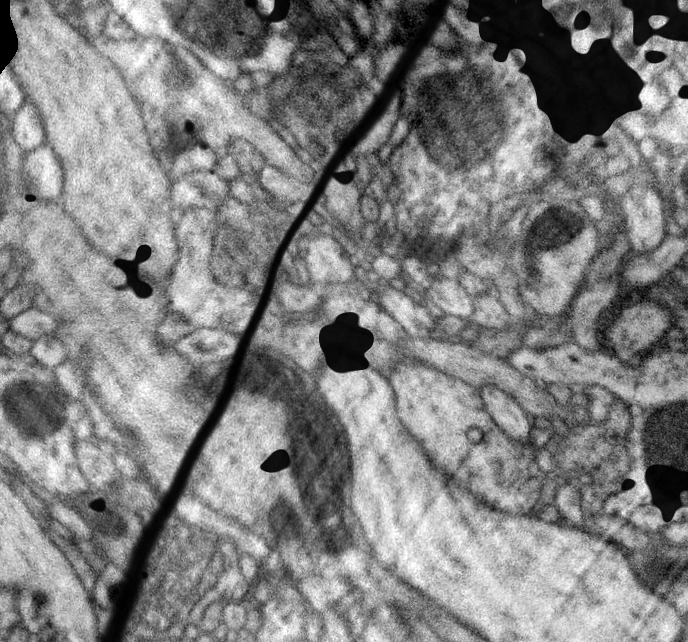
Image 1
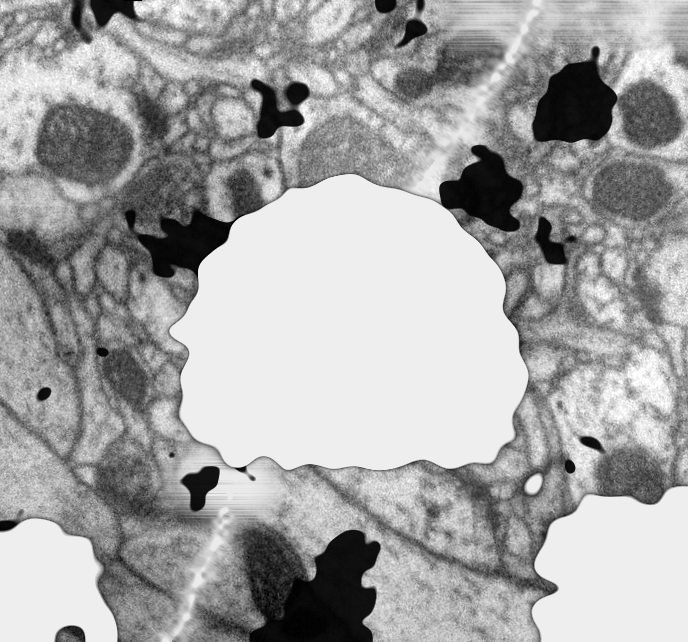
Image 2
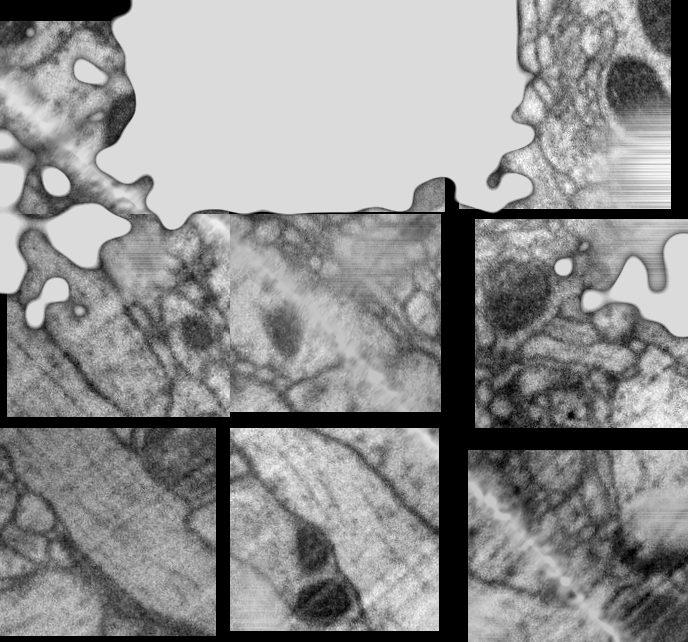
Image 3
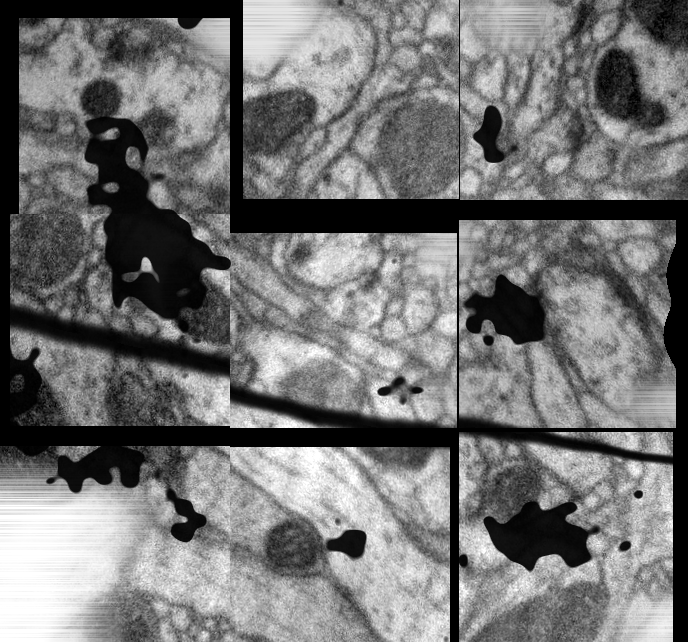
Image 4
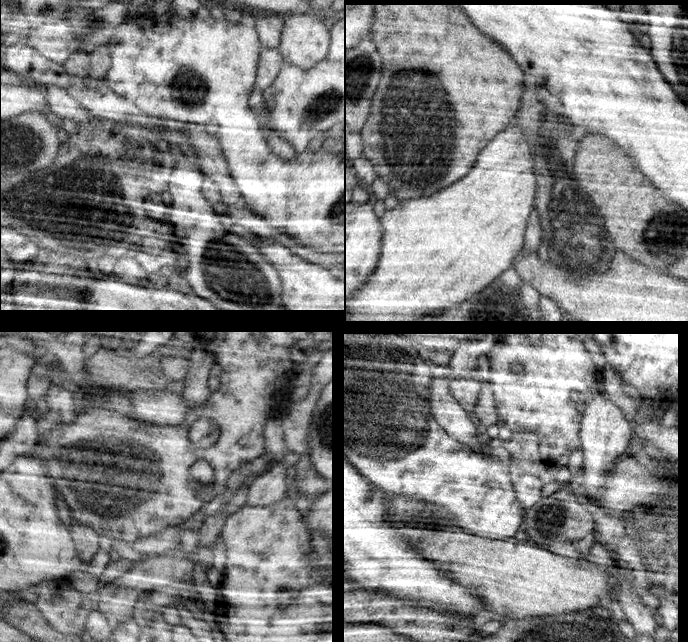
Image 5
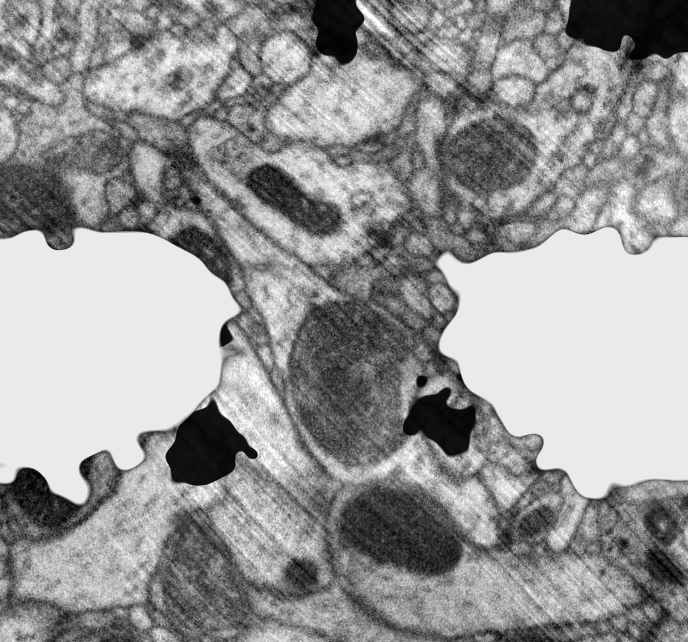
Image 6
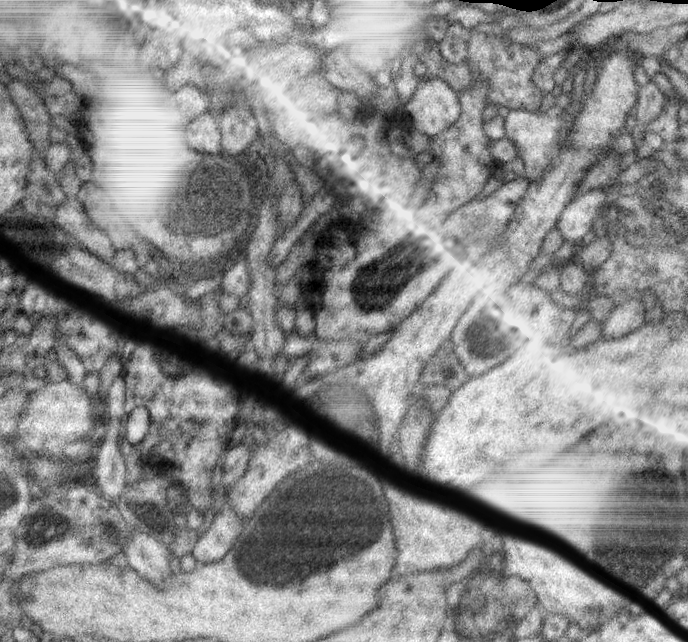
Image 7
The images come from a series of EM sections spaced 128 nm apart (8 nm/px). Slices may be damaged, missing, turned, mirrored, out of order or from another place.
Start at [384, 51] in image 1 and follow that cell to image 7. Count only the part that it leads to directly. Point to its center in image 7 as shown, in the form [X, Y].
[434, 107]

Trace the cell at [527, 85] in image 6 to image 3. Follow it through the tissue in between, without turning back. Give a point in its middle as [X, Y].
[530, 107]

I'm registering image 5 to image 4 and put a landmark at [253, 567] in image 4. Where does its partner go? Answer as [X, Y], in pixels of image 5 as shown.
[624, 267]

